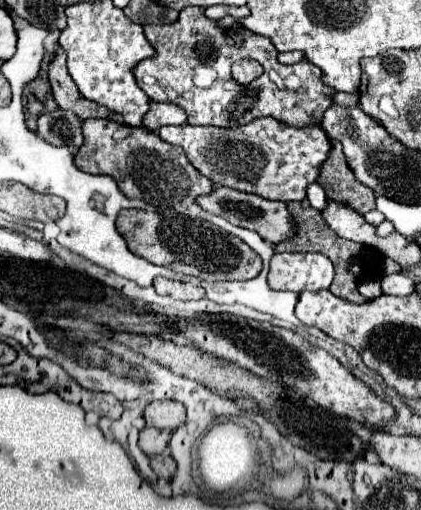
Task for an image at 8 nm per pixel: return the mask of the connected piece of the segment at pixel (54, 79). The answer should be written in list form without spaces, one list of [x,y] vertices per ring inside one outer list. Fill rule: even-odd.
[[[60,51],[48,65],[48,81],[52,87],[54,101],[58,107],[72,111],[80,119],[88,117],[108,117],[108,111],[100,107],[96,101],[88,101],[80,95],[76,83],[72,81],[68,69],[66,69],[66,55]]]

